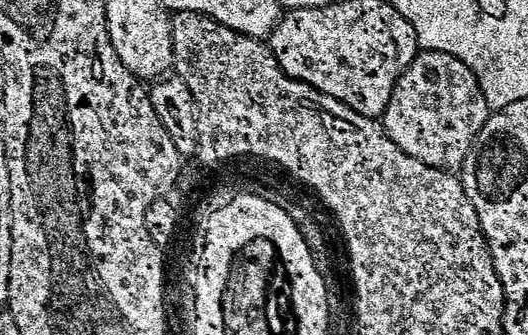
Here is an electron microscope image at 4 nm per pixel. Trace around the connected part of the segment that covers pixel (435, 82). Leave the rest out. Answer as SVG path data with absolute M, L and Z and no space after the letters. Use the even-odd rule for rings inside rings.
M421 50L413 57L409 67L397 77L397 84L393 87L389 105L385 108L383 127L386 136L391 137L395 146L402 148L411 158L430 164L433 168L453 170L464 164L473 139L477 137L478 130L485 125L490 115L489 104L482 96L477 86L477 79L467 65L459 62L454 56L442 52Z

